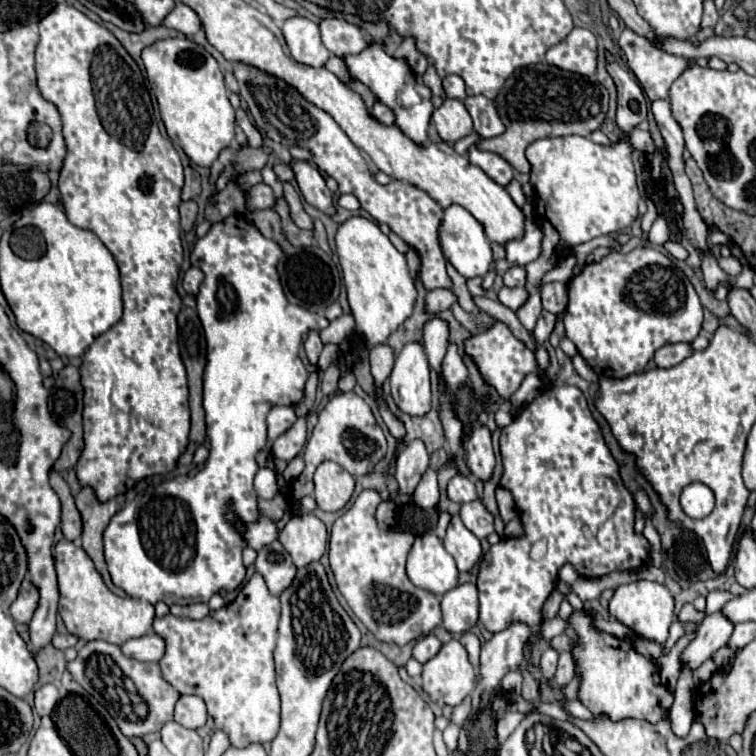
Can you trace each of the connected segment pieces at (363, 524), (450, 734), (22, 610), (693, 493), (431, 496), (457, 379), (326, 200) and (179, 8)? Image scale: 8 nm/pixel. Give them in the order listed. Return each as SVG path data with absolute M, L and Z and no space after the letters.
M363 491L353 507L335 521L329 541L329 563L345 601L375 639L403 647L409 641L429 635L441 623L441 609L437 595L415 587L407 579L405 559L413 535L381 531L373 515L379 503L381 497L377 491Z
M449 723L447 729L443 731L443 739L445 739L447 749L455 751L457 749L457 739L459 739L459 727L455 723Z
M25 579L21 589L19 589L19 595L17 599L11 603L11 615L17 623L29 623L31 617L33 617L33 611L37 607L37 601L39 601L39 593L37 589Z
M691 483L681 493L681 507L693 519L701 519L709 513L709 501L713 501L713 495L703 483Z
M431 467L423 473L423 477L421 477L421 481L419 481L419 485L417 485L415 493L413 493L413 501L421 509L433 509L433 507L438 505L439 485L437 473Z
M451 343L447 349L447 355L443 359L443 379L449 383L449 387L453 391L461 383L467 381L467 375L469 375L469 371L463 363L463 357L459 355L459 347L455 343Z
M293 161L291 171L295 173L295 181L309 205L315 209L331 215L333 213L333 203L331 203L331 191L325 185L325 179L313 167L309 161Z
M177 3L173 7L173 11L165 17L163 25L169 27L169 29L175 29L179 33L183 33L185 37L193 37L201 29L201 21L199 21L197 13L191 7L183 5L183 3Z

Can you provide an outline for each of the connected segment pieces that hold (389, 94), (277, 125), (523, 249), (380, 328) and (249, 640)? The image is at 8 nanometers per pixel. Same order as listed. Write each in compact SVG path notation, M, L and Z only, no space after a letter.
M369 43L361 53L357 55L347 55L345 57L347 69L353 79L361 81L371 89L375 99L383 105L387 105L393 115L395 115L395 125L417 145L425 145L427 139L427 127L429 119L433 113L433 103L431 103L431 89L425 85L419 85L413 69L405 59L391 57L383 45L379 43Z
M235 63L233 75L239 83L239 95L247 103L247 109L255 121L255 127L269 139L285 147L303 147L311 151L313 163L339 183L339 193L353 193L361 207L379 223L387 223L393 233L397 233L407 245L411 245L421 257L421 281L427 289L451 287L451 279L445 273L445 257L439 243L439 227L443 219L443 209L421 189L407 185L403 181L391 181L389 185L379 185L371 177L365 157L347 139L347 133L339 123L319 109L317 105L305 101L305 97L289 87L283 79L277 79L253 65Z
M527 219L525 237L521 241L511 241L505 245L507 261L517 263L519 267L525 267L527 263L535 261L541 255L541 241L543 241L543 231L537 227L533 219Z
M353 215L339 225L335 243L349 305L355 317L355 331L365 339L367 347L385 343L387 337L411 315L417 299L405 255L393 247L389 237L381 233L375 221L361 215Z
M255 573L239 591L237 599L219 611L211 611L205 619L193 621L175 615L165 615L153 621L153 633L165 641L165 655L159 661L163 679L175 687L179 695L197 695L205 701L215 729L227 733L233 747L241 749L251 743L271 743L279 731L279 693L275 685L273 655L275 631L279 621L279 597L271 595L263 577Z

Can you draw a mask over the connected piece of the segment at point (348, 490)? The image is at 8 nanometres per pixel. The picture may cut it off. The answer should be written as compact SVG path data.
M325 461L315 471L315 501L323 511L341 511L351 499L355 479L337 463Z

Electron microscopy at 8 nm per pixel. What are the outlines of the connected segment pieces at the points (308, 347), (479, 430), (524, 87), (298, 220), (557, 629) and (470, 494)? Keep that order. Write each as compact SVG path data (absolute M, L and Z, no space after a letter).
M311 329L303 347L305 347L305 353L307 353L309 361L311 361L311 363L317 363L317 357L319 357L319 353L321 353L321 349L323 349L323 343L321 343L321 337L319 337L319 331Z
M475 425L463 444L471 475L487 481L495 467L495 453L491 447L491 431L487 425Z
M547 61L517 69L503 85L495 99L497 113L505 123L505 133L493 139L479 141L481 149L501 155L519 173L529 173L525 149L541 137L581 135L589 137L601 127L609 109L609 91L589 77L557 69Z
M283 183L283 197L285 197L287 205L289 205L289 213L291 213L293 223L295 223L297 227L301 227L301 229L311 229L311 227L313 227L313 221L311 221L311 217L303 211L301 199L299 199L299 195L297 195L297 191L293 189L291 183Z
M551 619L551 621L543 621L541 631L539 631L539 641L541 641L541 639L551 641L555 635L561 635L565 627L567 627L567 623L563 623L563 621L559 621L559 623L553 623L553 619Z
M455 475L447 485L447 497L455 503L469 503L469 501L477 499L477 491L475 491L475 485L471 483L471 479L467 479L463 475Z

